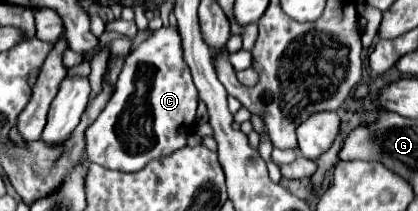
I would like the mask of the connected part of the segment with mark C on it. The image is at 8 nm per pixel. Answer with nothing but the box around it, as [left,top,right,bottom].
[86,27,198,173]

